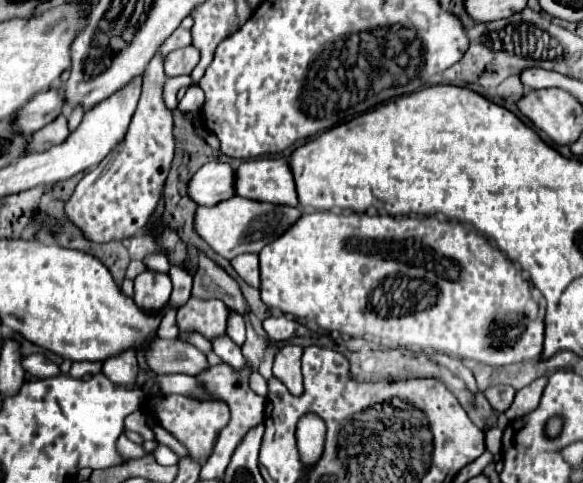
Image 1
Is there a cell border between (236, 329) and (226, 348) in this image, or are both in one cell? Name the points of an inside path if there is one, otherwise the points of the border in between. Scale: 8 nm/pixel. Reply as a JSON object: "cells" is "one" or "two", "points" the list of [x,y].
{"cells":"two","points":[[227,336],[230,337],[232,341],[235,341],[237,344],[241,345]]}

